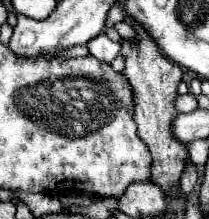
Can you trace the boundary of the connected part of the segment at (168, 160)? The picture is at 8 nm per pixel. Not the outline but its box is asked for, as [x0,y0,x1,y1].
[122,22,188,196]

